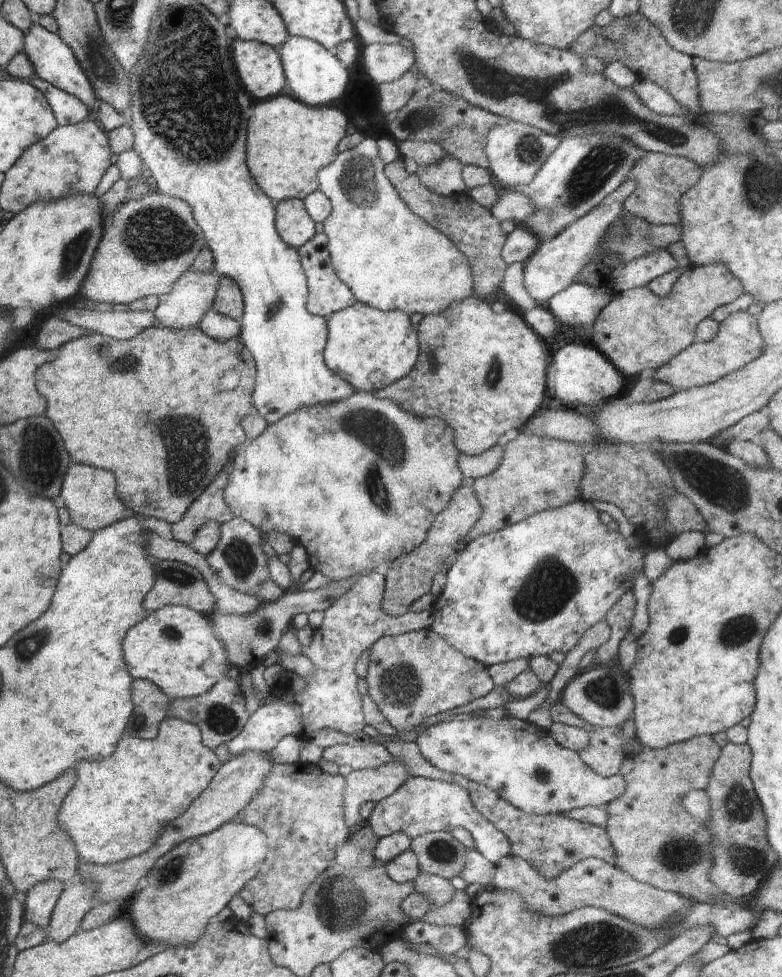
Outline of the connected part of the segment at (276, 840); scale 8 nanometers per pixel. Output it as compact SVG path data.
M298 762L296 764L274 764L274 766L270 769L270 772L266 775L264 779L264 786L260 789L260 792L256 793L256 796L252 797L250 804L243 811L240 811L232 821L242 822L244 824L249 824L255 827L258 827L266 836L270 838L270 842L274 844L272 848L270 848L270 854L265 856L264 862L261 867L257 870L256 876L249 880L243 886L243 889L239 892L240 898L250 906L251 912L258 912L258 914L262 914L262 916L266 916L268 913L278 909L284 909L285 911L297 910L297 908L301 905L303 894L306 892L306 889L312 884L313 880L316 880L316 877L319 874L322 874L330 865L334 863L334 858L337 854L338 848L349 838L349 828L346 826L344 820L344 803L343 803L343 792L346 786L345 776L336 772L334 774L327 773L323 771L318 764L303 764L302 762Z

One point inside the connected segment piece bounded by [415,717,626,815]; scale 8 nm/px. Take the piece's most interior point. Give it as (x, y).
(524, 765)

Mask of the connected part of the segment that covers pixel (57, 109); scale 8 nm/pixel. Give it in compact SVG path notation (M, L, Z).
M32 76L30 80L47 97L60 125L73 125L92 116L90 108L73 94L60 90L36 76Z

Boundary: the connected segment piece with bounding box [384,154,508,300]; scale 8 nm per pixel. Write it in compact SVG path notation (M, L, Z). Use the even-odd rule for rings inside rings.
M400 154L385 165L384 174L415 215L431 224L438 232L444 233L460 249L460 252L464 253L473 274L472 296L482 300L486 296L492 296L501 287L508 266L501 253L507 234L499 228L499 220L469 194L442 196L428 190L420 182L416 173L411 174L404 167L403 158L404 156Z

